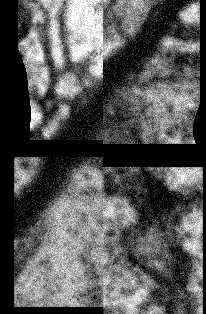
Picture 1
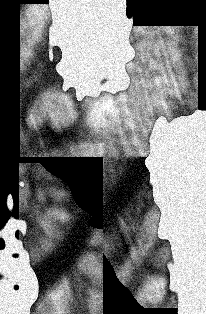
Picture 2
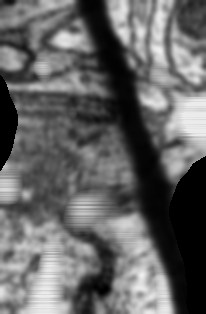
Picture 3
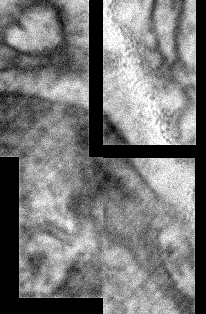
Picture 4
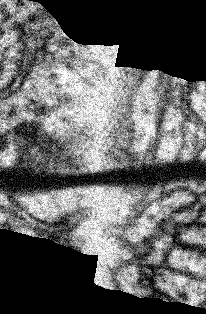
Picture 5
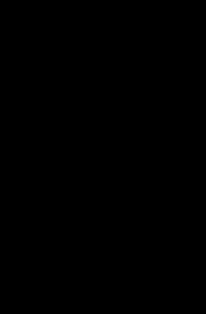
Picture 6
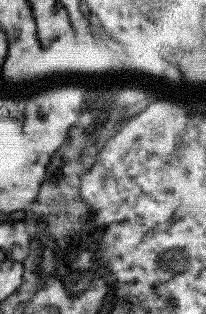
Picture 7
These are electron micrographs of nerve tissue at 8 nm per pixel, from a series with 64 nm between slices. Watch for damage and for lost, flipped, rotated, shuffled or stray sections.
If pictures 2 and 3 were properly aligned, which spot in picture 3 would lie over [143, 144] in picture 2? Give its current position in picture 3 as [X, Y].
[116, 242]

